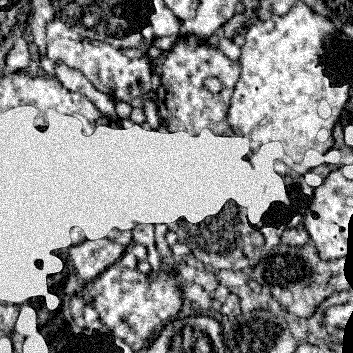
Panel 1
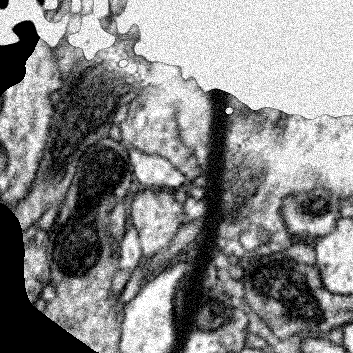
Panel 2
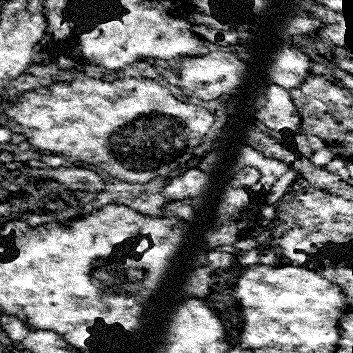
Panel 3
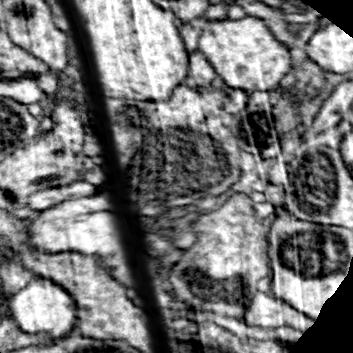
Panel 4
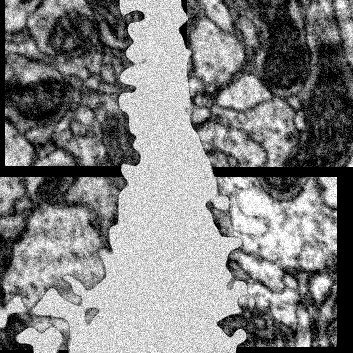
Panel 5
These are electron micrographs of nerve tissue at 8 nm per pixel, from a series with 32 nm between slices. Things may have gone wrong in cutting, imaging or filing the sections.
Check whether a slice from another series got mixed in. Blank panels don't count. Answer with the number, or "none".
3

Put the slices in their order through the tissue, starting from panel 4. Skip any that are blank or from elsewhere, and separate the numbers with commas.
4, 1, 5, 2

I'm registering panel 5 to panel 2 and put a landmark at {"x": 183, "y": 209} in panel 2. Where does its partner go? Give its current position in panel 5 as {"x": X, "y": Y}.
{"x": 202, "y": 78}

